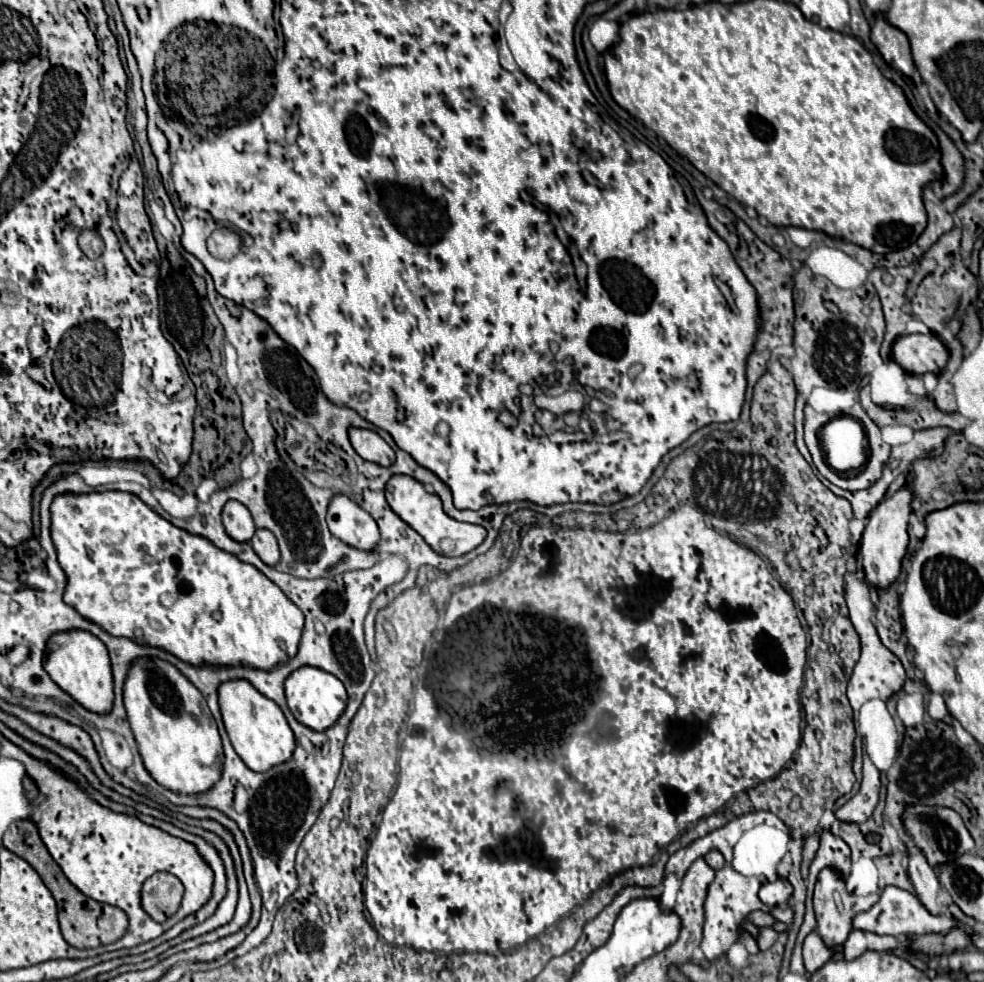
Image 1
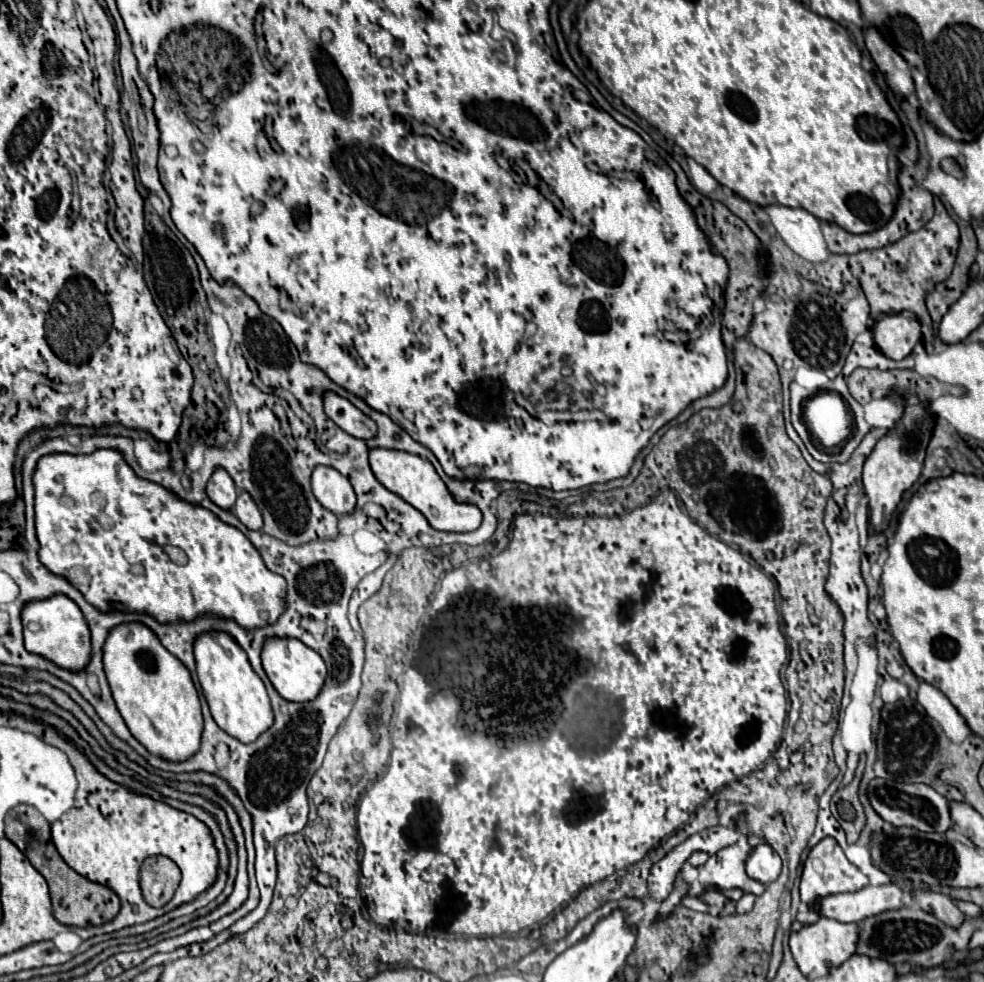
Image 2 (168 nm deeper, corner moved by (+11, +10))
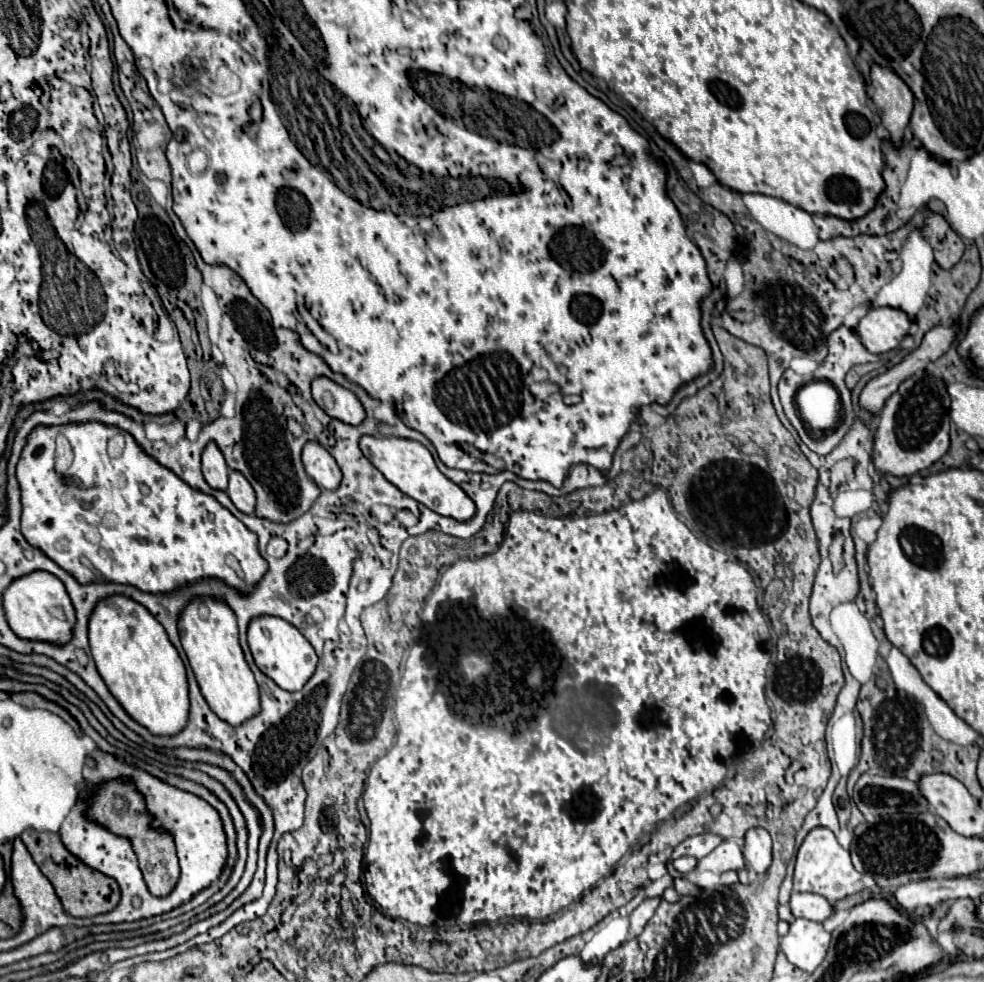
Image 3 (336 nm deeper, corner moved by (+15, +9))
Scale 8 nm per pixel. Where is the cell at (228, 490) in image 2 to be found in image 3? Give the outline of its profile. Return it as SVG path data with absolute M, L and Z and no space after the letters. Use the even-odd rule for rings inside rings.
M210 441L202 451L202 473L210 487L226 489L228 487L228 465L224 461L222 451Z

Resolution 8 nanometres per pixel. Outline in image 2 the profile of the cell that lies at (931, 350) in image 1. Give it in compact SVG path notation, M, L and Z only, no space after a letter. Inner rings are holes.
M902 314L880 318L872 328L872 336L876 348L892 360L906 358L922 340L920 322Z

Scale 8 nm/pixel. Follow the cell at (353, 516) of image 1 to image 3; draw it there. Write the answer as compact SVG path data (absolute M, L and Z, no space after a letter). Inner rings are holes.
M306 441L302 449L302 463L306 473L318 483L320 489L336 489L340 485L340 467L318 441Z

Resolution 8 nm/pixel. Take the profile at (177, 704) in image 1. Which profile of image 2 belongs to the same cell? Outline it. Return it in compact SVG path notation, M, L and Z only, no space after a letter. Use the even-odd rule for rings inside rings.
M142 624L116 626L104 644L104 670L118 712L150 754L168 762L184 762L200 750L204 718L198 692L188 668L160 644L152 630Z

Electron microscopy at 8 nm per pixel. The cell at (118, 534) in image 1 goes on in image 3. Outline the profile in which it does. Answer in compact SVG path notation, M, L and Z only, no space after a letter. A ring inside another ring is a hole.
M86 421L34 427L16 465L16 479L22 493L22 535L80 583L102 581L102 577L106 577L116 583L136 585L142 591L170 593L184 583L218 577L238 591L252 591L254 583L262 579L268 569L266 559L258 551L256 533L222 507L216 497L192 489L176 477L176 473L164 469L158 461L152 461L152 457L136 445L136 439L130 433L124 433L114 425ZM58 433L68 437L74 451L74 461L64 473L54 469ZM116 433L124 435L126 447L120 457L112 459L106 447Z

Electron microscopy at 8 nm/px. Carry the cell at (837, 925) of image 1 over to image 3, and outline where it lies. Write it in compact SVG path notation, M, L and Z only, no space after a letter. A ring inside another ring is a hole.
M824 827L812 829L802 841L796 855L794 869L794 891L810 891L810 893L860 893L864 889L862 875L854 869L850 861L850 853L836 841L834 833Z

